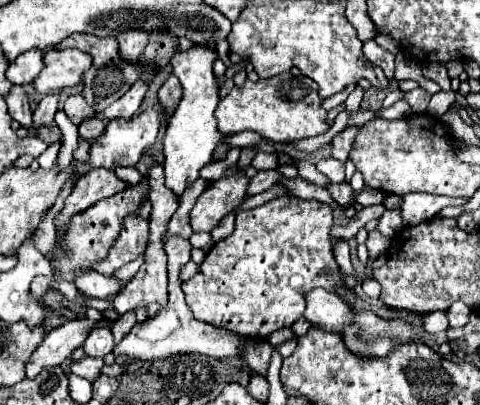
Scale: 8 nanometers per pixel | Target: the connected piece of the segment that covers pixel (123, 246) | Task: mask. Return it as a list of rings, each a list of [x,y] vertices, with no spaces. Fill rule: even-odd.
[[[136,211],[130,213],[130,217],[126,217],[126,221],[122,223],[122,233],[118,235],[118,241],[112,245],[110,253],[102,259],[102,263],[92,265],[92,271],[112,275],[116,269],[142,255],[148,240],[149,222],[142,219]]]

